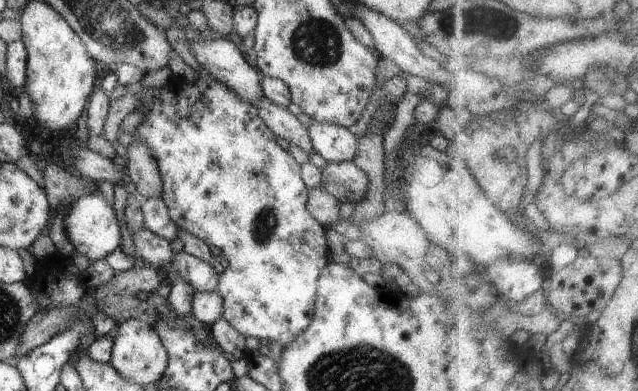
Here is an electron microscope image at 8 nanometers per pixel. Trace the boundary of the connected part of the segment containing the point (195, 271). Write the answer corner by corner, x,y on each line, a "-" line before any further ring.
180,252
173,253
173,264
162,269
167,272
176,270
196,291
215,291
220,274
208,263
196,256

